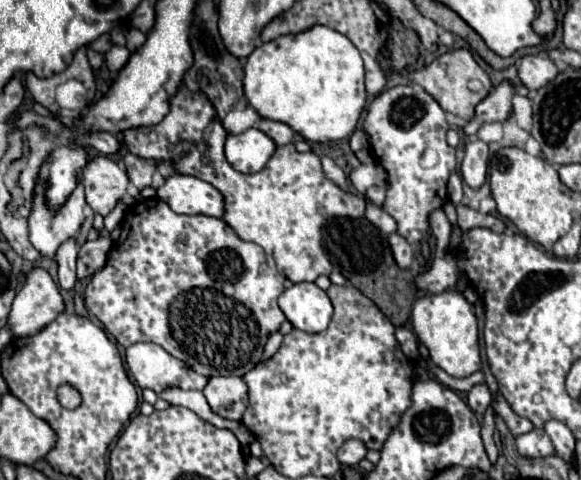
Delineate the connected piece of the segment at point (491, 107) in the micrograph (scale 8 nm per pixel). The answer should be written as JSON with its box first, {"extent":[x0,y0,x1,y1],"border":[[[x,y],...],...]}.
{"extent":[465,80,529,136],"border":[[[507,80],[501,82],[495,90],[491,90],[491,94],[483,102],[479,102],[475,110],[475,118],[465,124],[465,134],[475,136],[477,130],[487,122],[505,122],[513,114],[513,102],[511,102],[513,94],[527,96],[529,90],[523,84],[513,86]]]}

